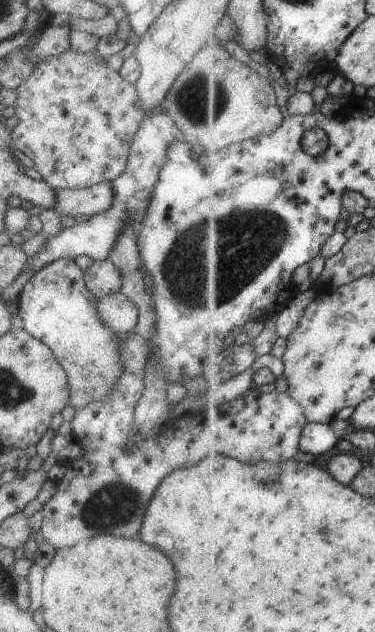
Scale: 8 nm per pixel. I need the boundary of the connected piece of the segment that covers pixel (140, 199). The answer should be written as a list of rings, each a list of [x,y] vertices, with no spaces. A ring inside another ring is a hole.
[[[161,112],[146,116],[140,122],[138,131],[131,141],[126,169],[109,182],[113,191],[113,200],[109,208],[93,215],[85,223],[77,223],[60,230],[56,235],[47,236],[48,241],[42,251],[29,258],[30,267],[37,272],[57,259],[76,258],[78,255],[88,255],[95,261],[108,260],[127,224],[133,224],[134,231],[140,229],[148,211],[154,186],[159,180],[160,170],[166,163],[168,150],[175,142],[184,141],[184,134],[168,114]]]

